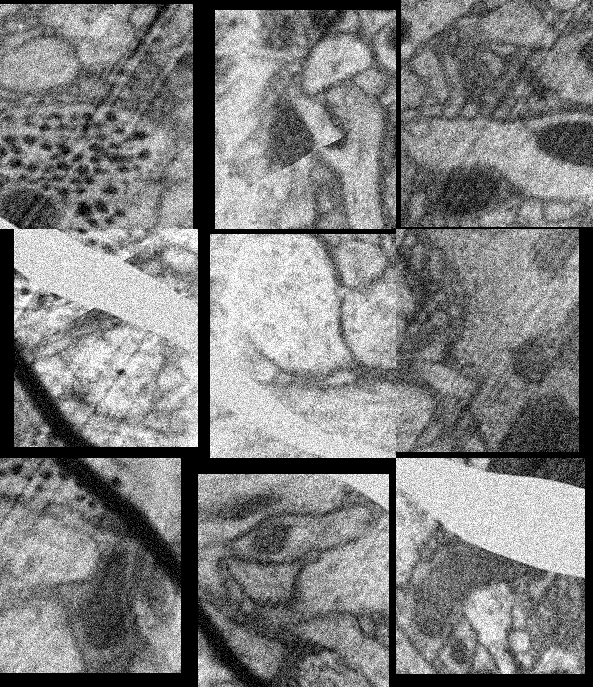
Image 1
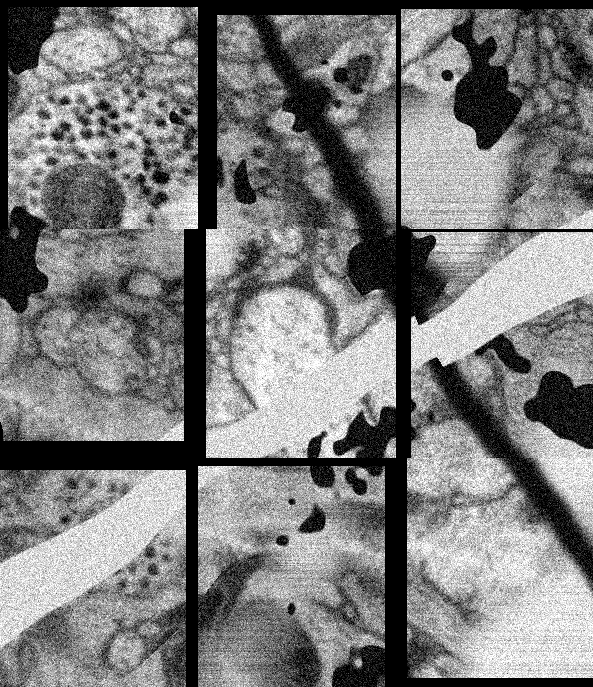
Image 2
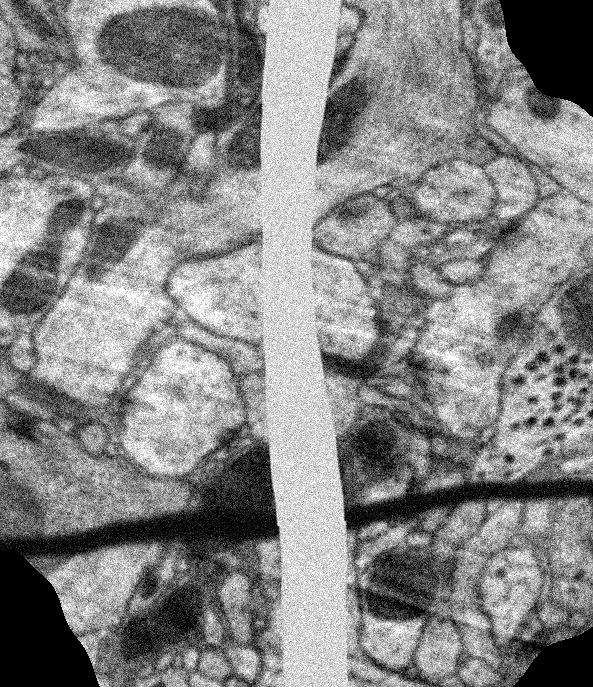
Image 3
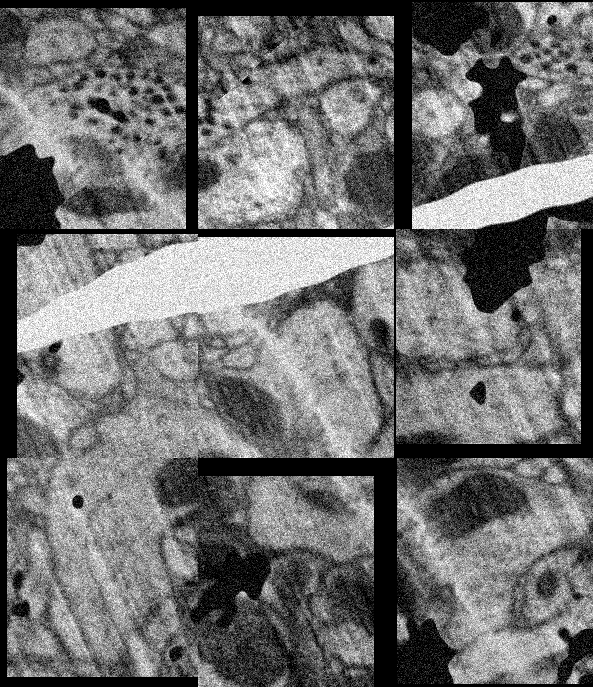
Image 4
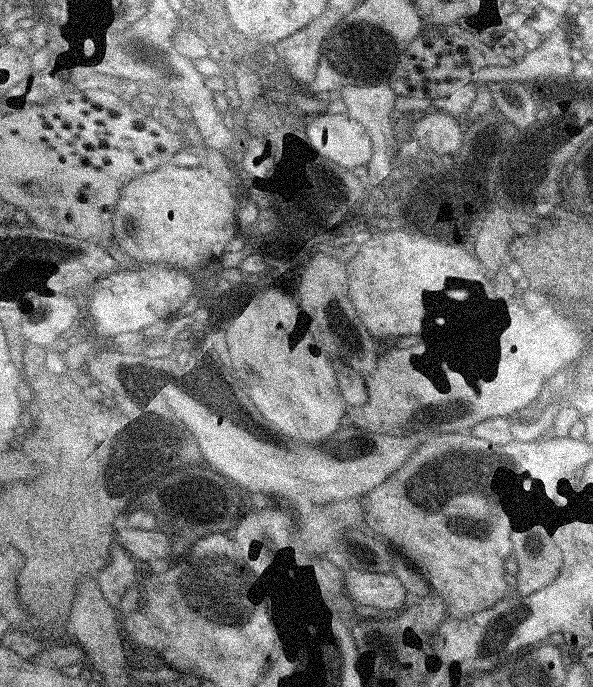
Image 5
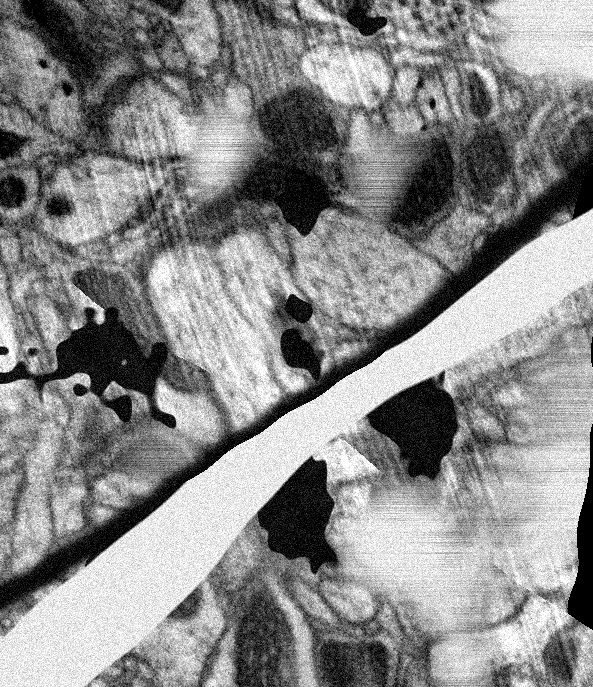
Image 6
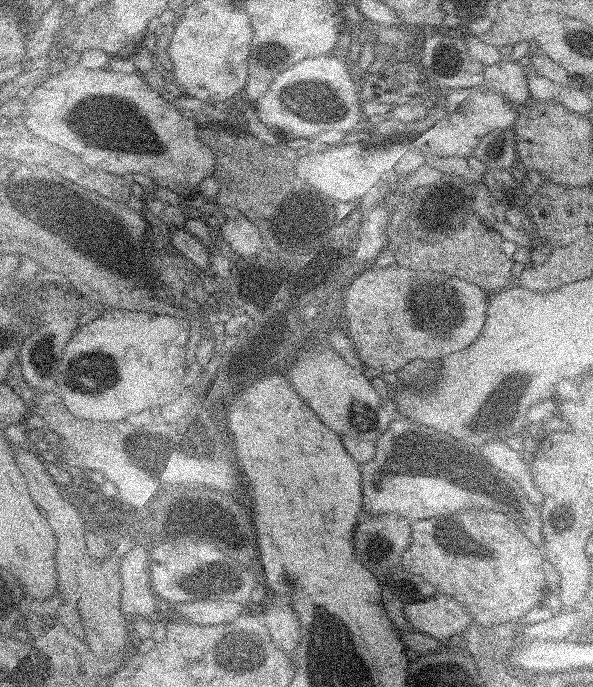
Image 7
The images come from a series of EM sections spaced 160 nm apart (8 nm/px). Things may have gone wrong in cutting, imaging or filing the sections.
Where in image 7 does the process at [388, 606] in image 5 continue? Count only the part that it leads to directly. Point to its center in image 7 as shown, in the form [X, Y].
[443, 617]

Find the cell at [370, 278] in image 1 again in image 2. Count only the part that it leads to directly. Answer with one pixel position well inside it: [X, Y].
[355, 314]

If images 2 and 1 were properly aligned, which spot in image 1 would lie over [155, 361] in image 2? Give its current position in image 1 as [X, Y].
[167, 382]

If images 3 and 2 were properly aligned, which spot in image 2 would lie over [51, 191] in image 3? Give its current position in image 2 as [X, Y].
[471, 581]

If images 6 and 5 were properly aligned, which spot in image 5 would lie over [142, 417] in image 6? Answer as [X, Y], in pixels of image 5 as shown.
[178, 442]

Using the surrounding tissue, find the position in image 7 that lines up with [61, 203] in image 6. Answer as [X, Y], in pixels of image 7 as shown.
[92, 373]

